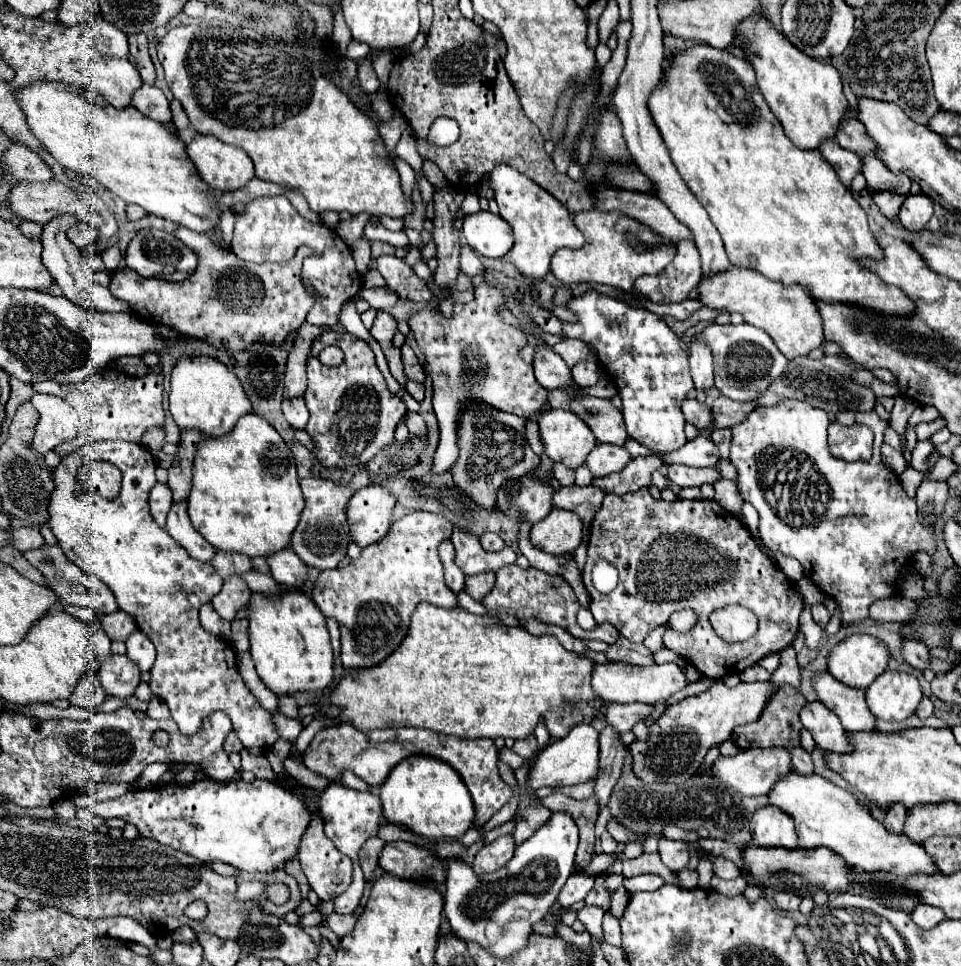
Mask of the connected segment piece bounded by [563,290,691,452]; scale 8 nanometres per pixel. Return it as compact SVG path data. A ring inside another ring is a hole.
M593 290L571 298L565 308L577 316L577 322L563 322L563 334L583 340L597 354L623 400L623 420L629 436L653 452L673 452L683 446L687 438L679 402L691 390L685 334L677 334L663 316L631 308L623 300Z

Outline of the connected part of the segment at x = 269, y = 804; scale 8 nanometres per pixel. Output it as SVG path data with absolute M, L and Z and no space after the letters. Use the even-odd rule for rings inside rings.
M199 778L191 784L185 784L181 788L179 786L181 784L167 784L163 788L137 790L135 794L125 794L111 802L93 804L91 810L105 821L111 818L123 818L125 822L135 824L143 838L167 844L205 864L219 860L243 872L273 872L281 862L297 854L301 834L311 818L311 812L299 800L299 796L283 790L281 786L269 780L259 780L259 778L255 778L253 782L243 782L241 778L233 778L227 782L215 782L213 778Z

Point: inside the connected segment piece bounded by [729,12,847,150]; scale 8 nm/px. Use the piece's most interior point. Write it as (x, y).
(805, 94)

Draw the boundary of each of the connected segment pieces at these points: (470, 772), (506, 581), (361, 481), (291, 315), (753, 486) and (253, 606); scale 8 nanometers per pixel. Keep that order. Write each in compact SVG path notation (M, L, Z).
M334 724L324 727L315 734L309 748L303 754L303 764L313 770L315 774L325 776L327 780L339 780L339 776L349 770L361 780L365 780L371 788L379 788L387 774L397 766L403 758L413 754L429 754L447 764L451 764L465 780L473 804L475 804L475 820L477 824L485 824L503 804L511 798L511 788L501 780L499 766L497 766L497 746L493 740L465 740L457 736L443 736L431 730L419 728L403 728L403 730L373 730L373 732L359 732L350 724Z
M515 564L499 568L495 572L495 576L497 576L497 580L495 580L493 590L481 600L489 614L493 614L493 616L507 614L507 616L513 616L517 620L535 618L535 620L545 622L545 624L561 626L563 630L567 630L569 634L573 634L577 638L587 638L587 632L581 630L581 626L575 620L575 614L581 608L577 602L577 596L573 592L573 588L561 576L551 576L551 574L545 574L541 570L535 570L535 568L521 570Z
M367 468L357 470L347 488L337 486L331 480L323 480L323 478L301 480L301 490L305 496L305 510L301 512L301 520L291 536L291 548L307 566L317 568L317 570L327 570L327 568L335 568L337 562L345 558L347 544L349 544L345 504L355 494L355 490L365 488L367 484L369 484Z
M181 226L174 232L174 236L181 238L197 254L197 260L199 260L197 270L187 280L167 282L157 278L143 278L129 268L123 268L111 276L111 286L109 286L111 294L115 294L115 298L119 300L129 302L133 312L145 322L163 324L175 330L177 334L205 338L213 346L225 346L229 350L245 350L245 346L249 346L253 340L269 340L279 344L283 342L283 338L287 338L305 322L305 316L315 304L316 298L308 291L301 279L303 258L314 253L311 248L299 247L295 258L283 264L273 264L273 262L255 264L255 262L245 262L237 258L231 250L219 248L209 240L207 234L199 234Z
M787 398L783 402L779 402L777 406L769 406L769 408L757 408L753 410L751 414L747 414L747 418L733 426L731 432L733 432L733 438L731 438L731 454L729 454L729 460L731 464L737 468L737 490L739 494L743 496L745 502L753 504L757 514L759 514L759 536L761 536L761 542L763 546L773 552L773 554L783 554L783 556L789 556L789 558L795 558L801 562L803 566L803 572L805 576L815 582L825 594L837 598L841 602L841 610L843 610L843 624L851 624L851 622L859 622L863 618L869 616L869 604L873 600L879 600L879 598L885 598L885 596L893 596L895 594L895 578L897 578L897 572L901 570L901 566L905 562L911 560L911 556L917 552L917 550L925 550L927 554L933 554L935 550L935 542L933 542L933 528L927 528L923 526L919 520L917 520L917 506L915 506L915 500L911 500L897 474L893 474L883 462L881 462L881 454L879 454L879 448L883 444L883 432L887 428L887 422L881 420L877 416L877 412L873 410L873 434L875 434L875 442L873 442L873 456L869 462L843 462L839 458L833 458L827 450L827 424L829 424L829 418L827 418L827 412L825 410L819 410L819 408L813 408L809 406L807 402L799 402L799 400L793 400L793 398Z
M283 590L277 596L253 592L247 608L249 652L261 682L279 694L323 690L333 680L333 650L325 616L301 590Z

